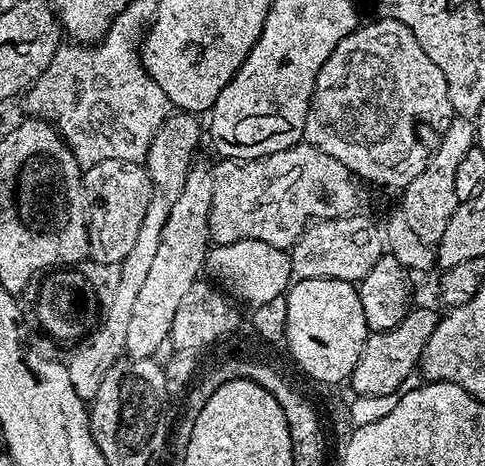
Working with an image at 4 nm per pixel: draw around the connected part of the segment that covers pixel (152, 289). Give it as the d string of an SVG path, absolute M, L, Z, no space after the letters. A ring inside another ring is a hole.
M192 168L183 181L183 190L165 219L161 239L157 243L157 256L145 274L145 284L133 302L133 316L125 331L126 356L132 361L145 361L156 356L155 352L168 344L173 327L173 315L189 287L200 280L203 260L207 258L209 238L207 236L207 215L211 210L211 183L208 170Z

